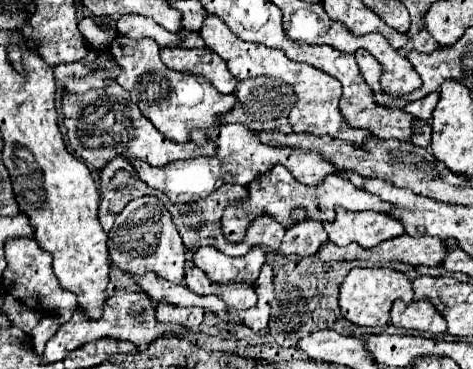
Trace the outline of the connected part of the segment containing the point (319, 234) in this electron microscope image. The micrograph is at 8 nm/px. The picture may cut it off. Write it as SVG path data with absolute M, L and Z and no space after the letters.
M303 221L291 227L285 237L281 247L277 249L279 255L313 255L323 243L327 241L327 231L319 221Z

